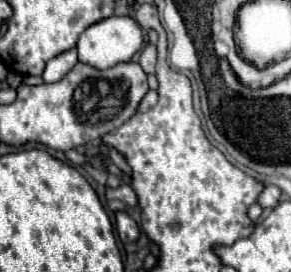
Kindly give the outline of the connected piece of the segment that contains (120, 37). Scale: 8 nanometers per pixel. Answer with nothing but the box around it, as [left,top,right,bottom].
[78,16,142,68]

